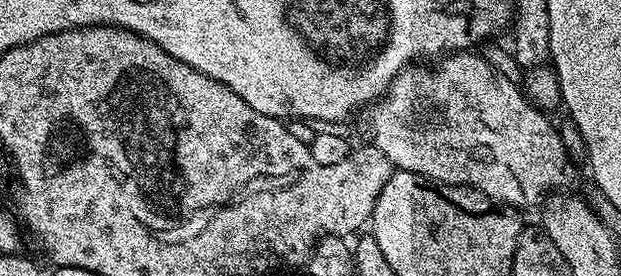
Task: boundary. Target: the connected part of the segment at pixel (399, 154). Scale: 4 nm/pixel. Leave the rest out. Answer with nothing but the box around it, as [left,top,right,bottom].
[362,51,567,211]

